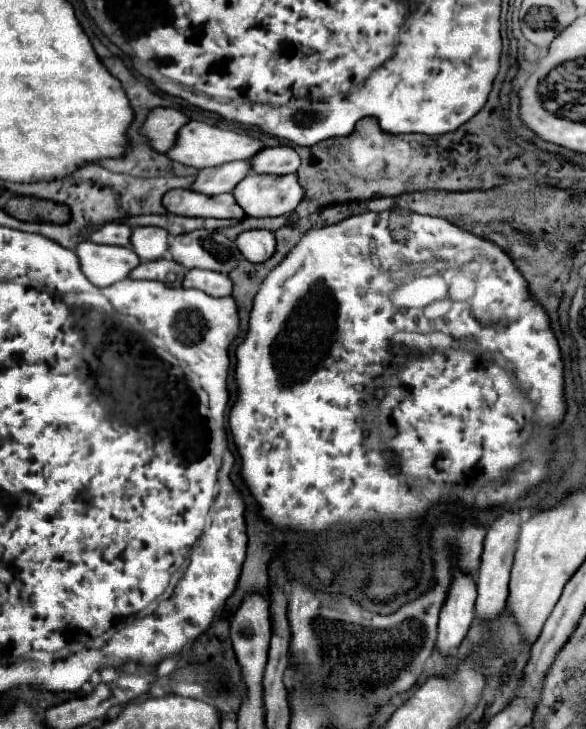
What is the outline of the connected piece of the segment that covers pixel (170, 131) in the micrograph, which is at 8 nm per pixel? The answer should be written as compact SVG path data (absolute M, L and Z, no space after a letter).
M154 108L150 110L142 130L150 138L150 144L154 150L168 154L168 150L174 148L180 128L188 122L190 118L176 108Z

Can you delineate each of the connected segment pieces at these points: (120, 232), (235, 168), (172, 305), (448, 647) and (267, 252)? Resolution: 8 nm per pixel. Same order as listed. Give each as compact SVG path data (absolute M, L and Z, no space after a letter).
M106 224L100 230L96 230L92 234L92 242L94 244L116 244L116 246L130 246L130 236L132 236L132 228L128 224Z
M236 160L232 164L204 168L198 172L196 182L192 184L192 190L206 192L210 196L232 192L236 188L236 184L250 174L250 170L252 170L252 166L248 160Z
M120 280L118 294L104 294L112 306L122 312L138 318L142 326L156 336L160 336L170 354L190 366L190 370L198 376L200 386L210 396L212 418L224 424L224 412L228 406L228 346L238 334L238 314L236 304L230 296L212 298L200 290L184 290L184 288L166 288L160 282L148 280Z
M456 572L452 592L448 592L448 602L444 602L438 622L436 650L442 656L450 656L452 648L458 648L462 638L466 636L468 626L474 620L474 602L476 602L474 578Z
M248 230L236 238L236 244L246 260L264 262L274 252L274 234L268 230Z

